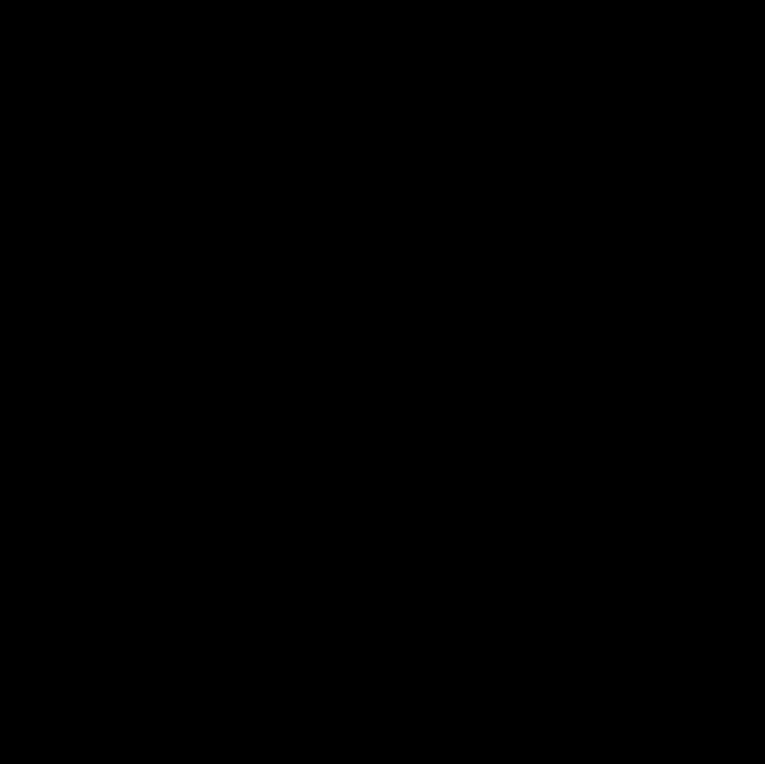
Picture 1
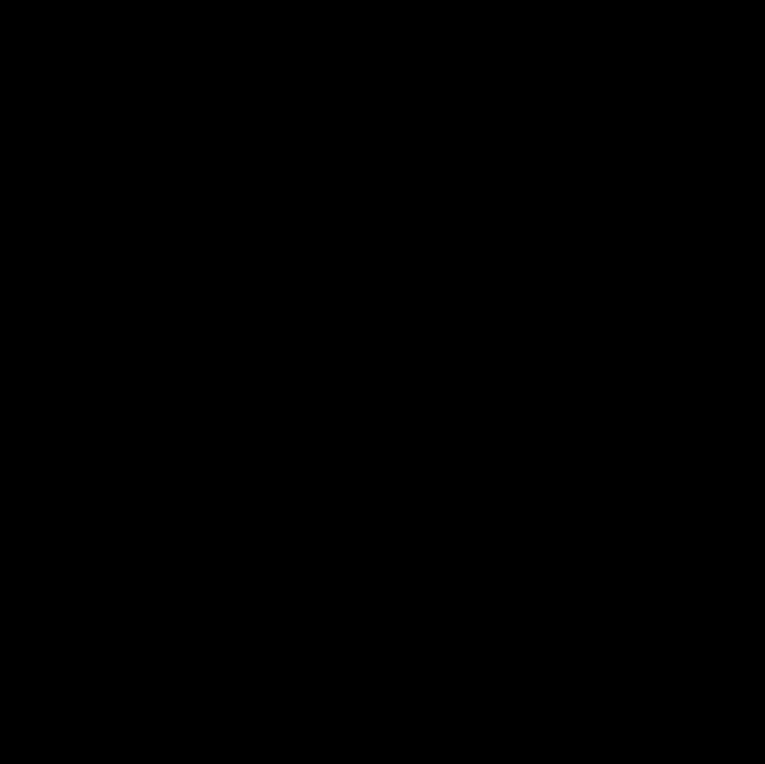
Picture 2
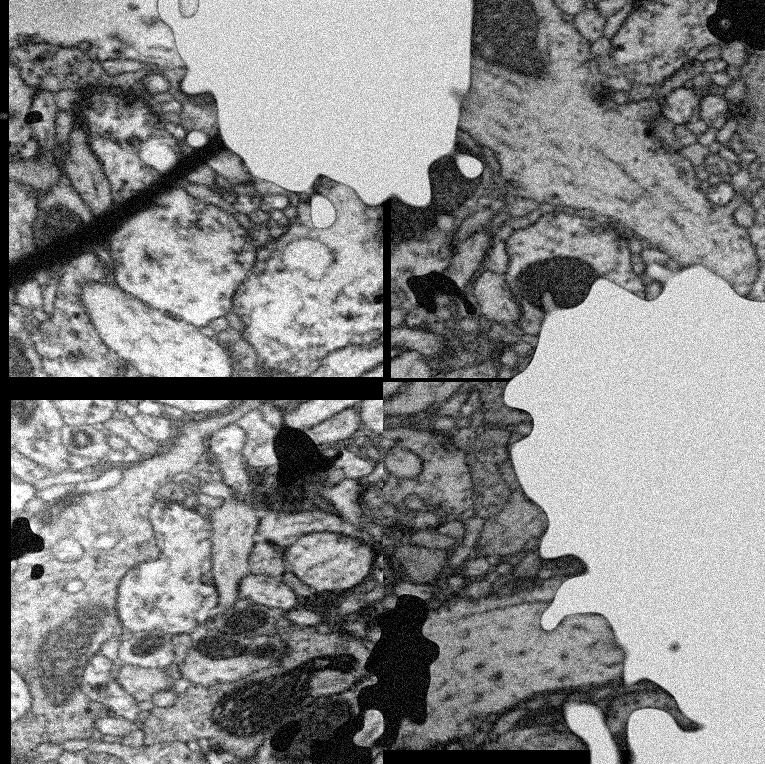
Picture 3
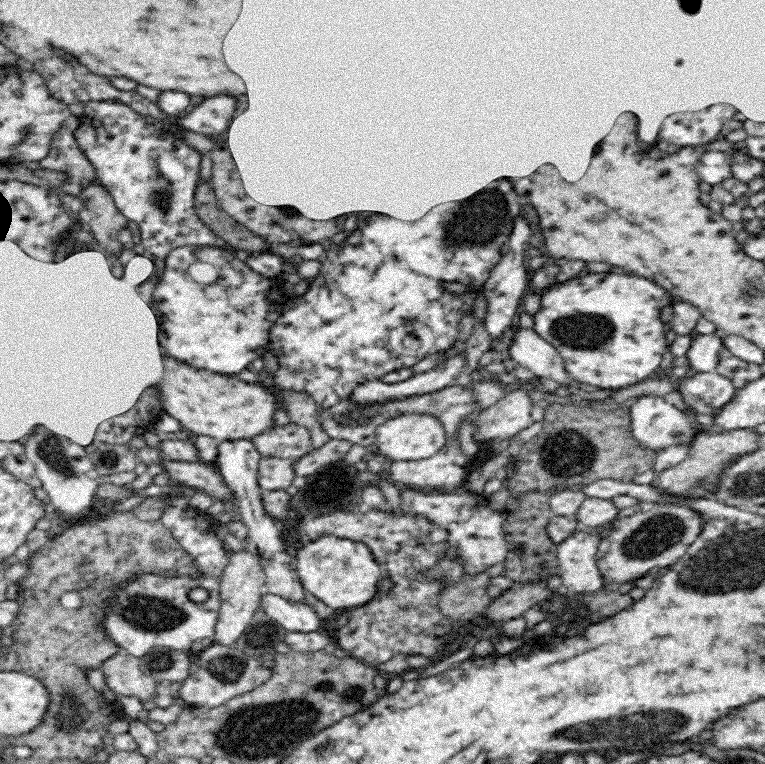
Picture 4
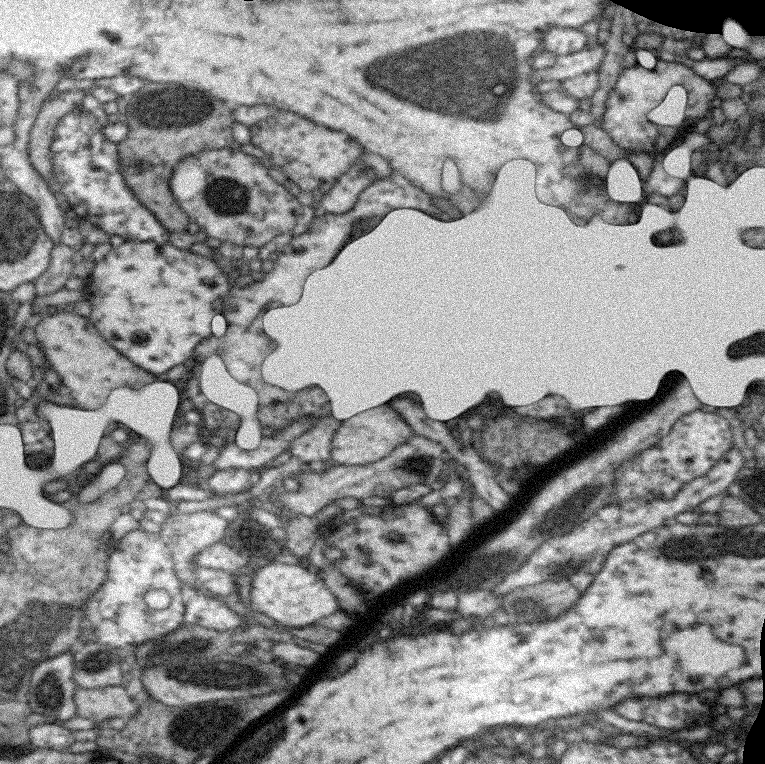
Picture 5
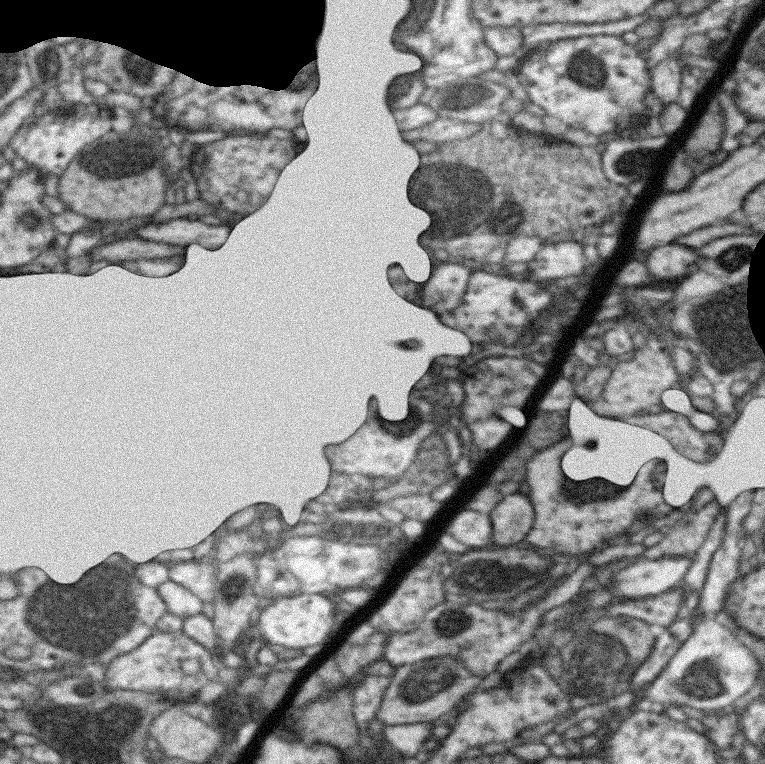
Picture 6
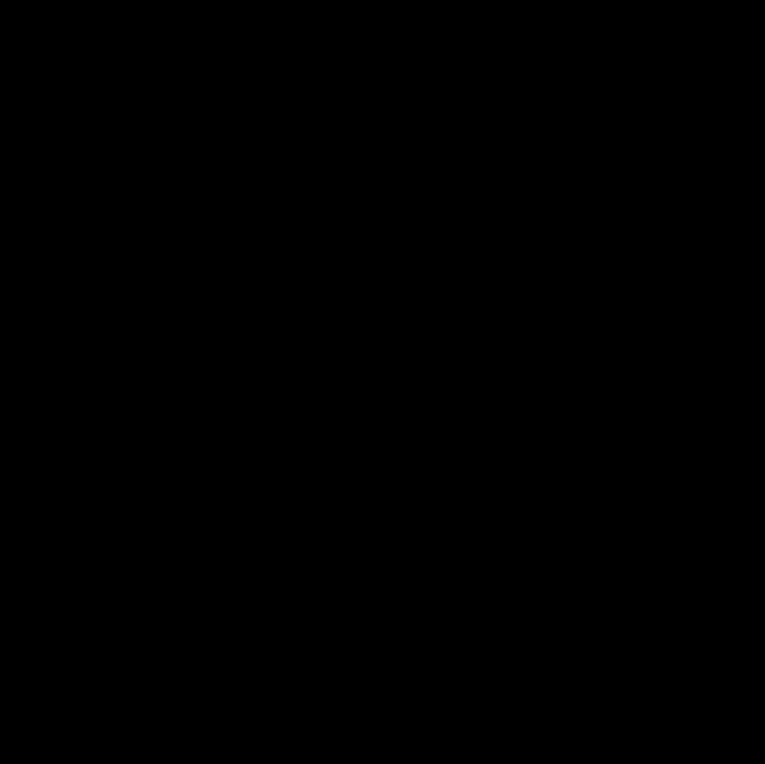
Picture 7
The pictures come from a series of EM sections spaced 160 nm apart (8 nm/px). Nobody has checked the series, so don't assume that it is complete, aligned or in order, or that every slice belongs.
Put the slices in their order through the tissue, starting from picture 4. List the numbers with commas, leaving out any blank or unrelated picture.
4, 3, 5, 6

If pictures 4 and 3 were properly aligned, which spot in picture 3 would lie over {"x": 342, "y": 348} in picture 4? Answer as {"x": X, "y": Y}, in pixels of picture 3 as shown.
{"x": 321, "y": 304}

